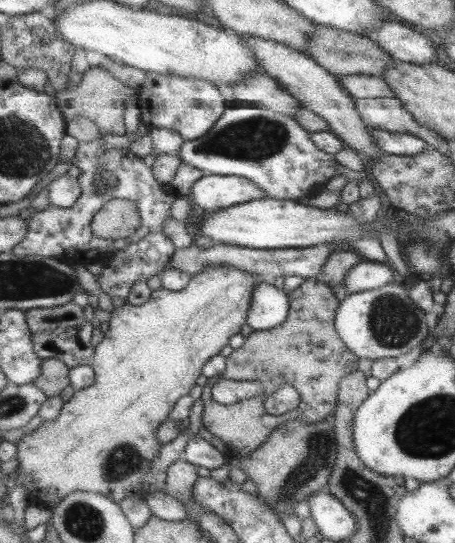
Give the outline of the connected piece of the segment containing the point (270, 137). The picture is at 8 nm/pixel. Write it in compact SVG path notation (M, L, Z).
M256 106L227 107L207 134L193 141L185 141L177 154L183 163L206 171L207 174L249 178L263 192L266 192L267 197L277 200L296 201L301 196L311 194L315 188L323 186L333 176L337 176L337 164L339 163L335 156L319 149L313 143L312 134L293 117Z

